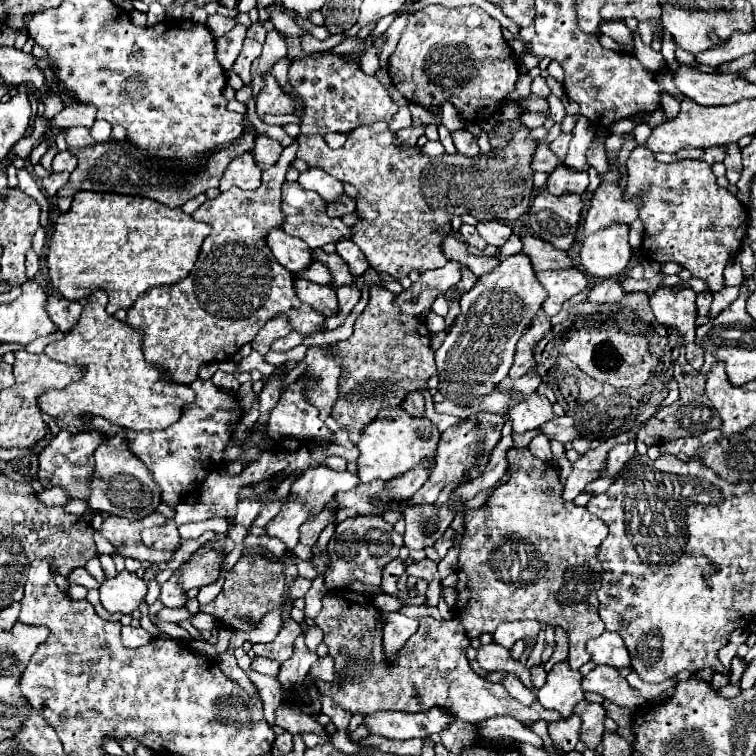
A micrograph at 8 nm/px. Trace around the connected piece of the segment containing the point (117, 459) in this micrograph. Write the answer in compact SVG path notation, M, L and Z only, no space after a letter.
M94 418L92 424L96 426L96 430L108 434L110 438L108 438L108 444L102 444L96 450L96 480L92 482L92 496L88 500L90 508L94 508L98 512L106 512L106 514L124 516L130 520L142 520L144 516L156 512L156 508L162 502L160 486L154 482L154 478L150 480L150 472L142 464L142 460L138 460L128 450L128 444L124 440L126 430L122 430L122 438L120 438L118 436L120 428L114 424L108 424L108 420Z

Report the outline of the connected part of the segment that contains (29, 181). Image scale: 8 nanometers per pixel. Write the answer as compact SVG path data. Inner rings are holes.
M18 170L18 182L20 182L20 190L30 194L42 208L42 216L40 216L40 224L42 228L46 228L50 224L50 202L48 198L44 196L40 184L36 184L36 180L30 176L28 170Z

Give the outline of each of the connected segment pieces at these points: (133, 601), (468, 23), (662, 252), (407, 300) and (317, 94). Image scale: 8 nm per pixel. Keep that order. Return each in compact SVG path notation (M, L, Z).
M120 572L116 578L106 578L100 586L100 602L112 614L132 616L144 602L148 584L136 574Z
M430 4L424 10L412 14L402 32L402 38L390 56L388 74L396 86L404 94L408 102L420 104L430 112L440 112L442 102L452 102L462 120L480 124L480 120L492 118L508 94L514 92L518 80L518 66L512 48L502 36L500 22L488 16L478 6L462 6L462 8L446 8L440 4Z
M636 146L626 160L626 170L630 196L638 194L642 184L650 184L650 192L642 196L640 206L646 256L660 264L676 262L696 278L706 280L712 292L720 292L724 288L724 266L734 258L748 230L746 206L740 204L728 188L716 184L712 166L702 160L660 164L652 152Z
M450 260L444 268L422 272L418 282L414 282L408 290L402 290L398 294L396 304L402 308L402 312L422 316L432 308L434 300L440 294L444 294L458 282L460 282L460 262Z
M312 54L306 60L296 60L290 64L288 80L296 96L304 102L302 110L302 134L324 136L330 132L350 134L358 126L374 122L390 122L398 112L396 102L388 96L388 90L374 78L360 72L360 66L352 58L334 54Z

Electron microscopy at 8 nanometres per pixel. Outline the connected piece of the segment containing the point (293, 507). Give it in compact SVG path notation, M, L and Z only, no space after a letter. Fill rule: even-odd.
M318 466L318 468L306 470L300 478L296 478L296 480L292 482L292 488L290 488L290 500L282 506L280 514L266 526L268 536L280 538L280 540L292 550L292 548L298 544L298 538L300 538L300 526L310 518L310 514L312 514L312 516L320 514L322 508L334 498L336 492L348 492L348 490L352 490L354 486L358 486L358 482L360 482L358 476L350 474L348 470L346 470L346 472L336 472L336 470L328 468L328 466Z

